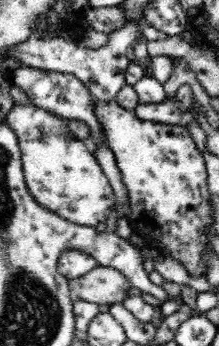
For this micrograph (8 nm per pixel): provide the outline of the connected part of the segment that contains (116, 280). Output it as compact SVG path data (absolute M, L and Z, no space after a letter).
M99 265L82 278L69 280L69 287L71 295L97 305L122 302L132 288L123 272Z

